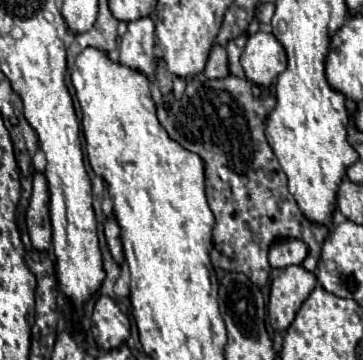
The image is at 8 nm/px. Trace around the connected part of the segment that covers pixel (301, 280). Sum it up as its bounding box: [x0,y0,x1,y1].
[267,266,315,332]

